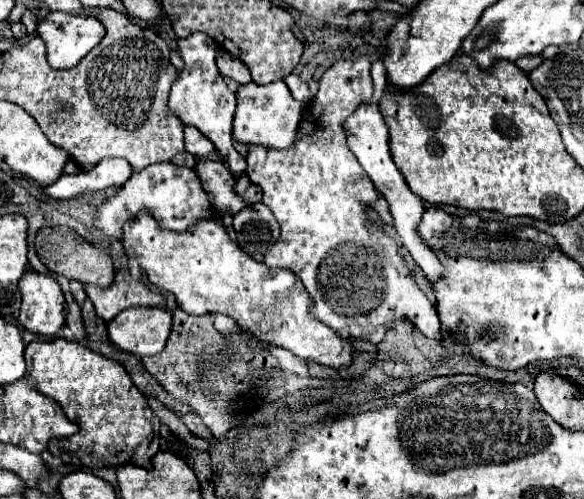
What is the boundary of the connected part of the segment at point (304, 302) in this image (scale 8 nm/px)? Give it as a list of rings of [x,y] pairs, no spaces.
[[[140,213],[136,219],[132,219],[124,225],[122,245],[124,245],[128,257],[138,259],[138,263],[146,271],[148,279],[156,287],[160,287],[164,291],[170,291],[176,297],[176,303],[186,313],[190,313],[190,315],[224,313],[224,315],[232,317],[238,323],[238,327],[244,333],[248,333],[250,337],[254,337],[256,341],[288,349],[300,359],[314,361],[314,363],[320,363],[320,365],[328,365],[328,367],[334,367],[334,369],[352,365],[352,353],[354,353],[352,343],[312,315],[310,307],[314,303],[308,297],[300,279],[288,269],[272,269],[264,263],[254,261],[250,255],[246,255],[230,239],[230,235],[226,233],[222,223],[200,221],[196,227],[192,227],[186,233],[168,233],[168,231],[162,231],[158,227],[158,223],[148,217],[148,213]]]

